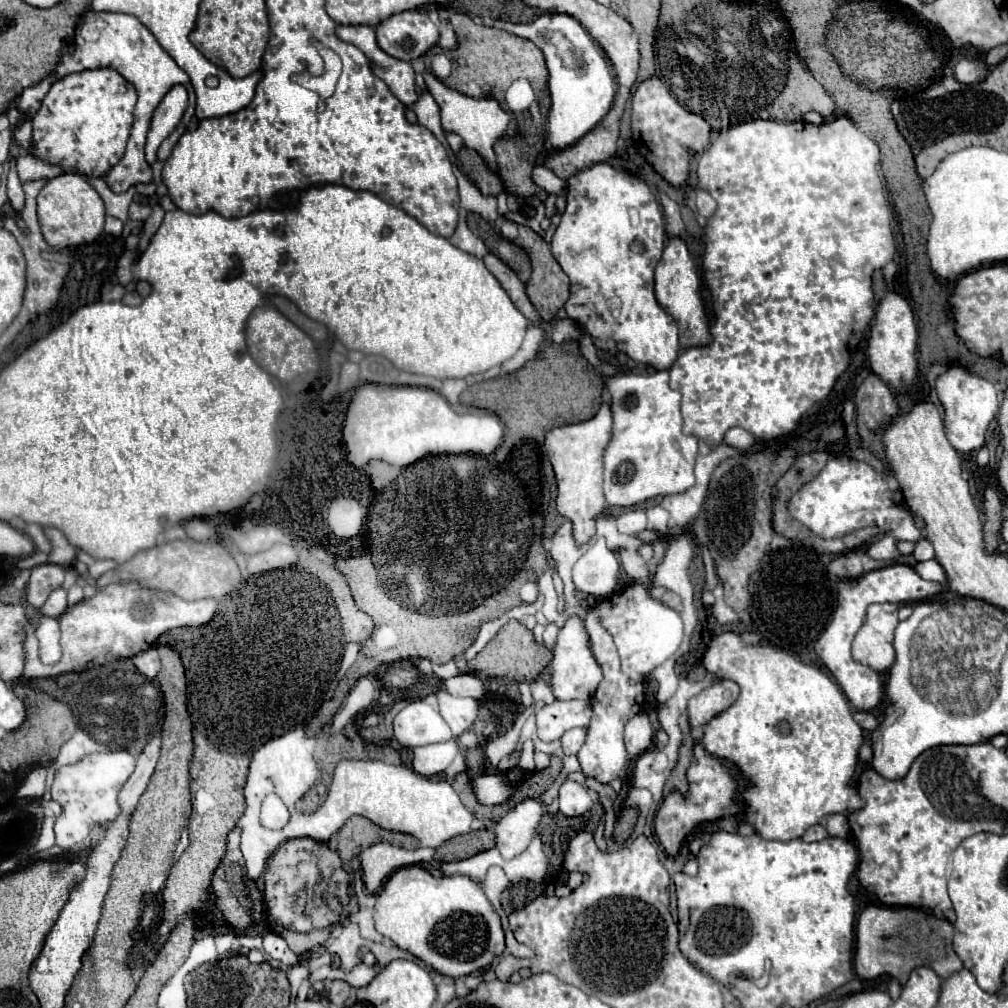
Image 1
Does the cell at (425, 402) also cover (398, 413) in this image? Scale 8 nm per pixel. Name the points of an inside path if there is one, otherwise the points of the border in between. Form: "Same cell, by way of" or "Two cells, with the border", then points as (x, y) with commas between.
Same cell, by way of (411, 407)

